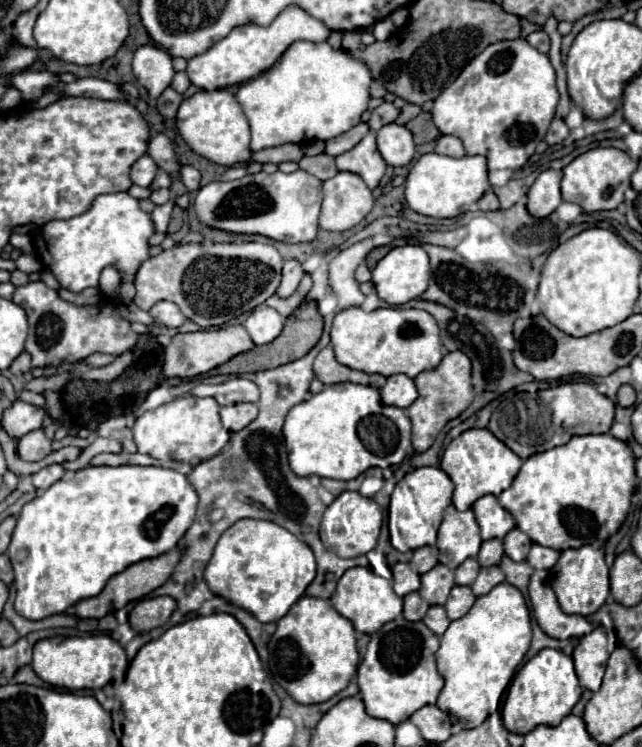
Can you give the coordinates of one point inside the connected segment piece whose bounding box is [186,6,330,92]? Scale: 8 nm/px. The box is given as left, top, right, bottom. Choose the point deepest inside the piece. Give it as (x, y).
(248, 50)

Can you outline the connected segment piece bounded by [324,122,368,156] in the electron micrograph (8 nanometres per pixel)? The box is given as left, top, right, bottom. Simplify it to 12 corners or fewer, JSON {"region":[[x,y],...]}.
{"region":[[360,122],[350,132],[328,140],[324,152],[338,156],[364,138],[368,124]]}

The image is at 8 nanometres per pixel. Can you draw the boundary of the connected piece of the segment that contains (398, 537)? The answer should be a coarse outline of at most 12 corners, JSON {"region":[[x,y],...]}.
{"region":[[416,468],[390,500],[390,542],[398,552],[436,544],[452,480]]}

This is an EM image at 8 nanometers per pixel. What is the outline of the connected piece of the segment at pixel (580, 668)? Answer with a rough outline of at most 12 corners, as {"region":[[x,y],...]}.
{"region":[[596,626],[574,648],[580,686],[596,692],[610,652]]}

